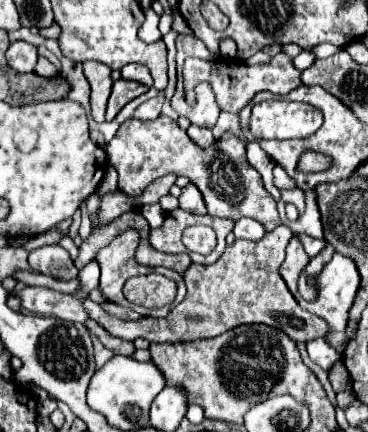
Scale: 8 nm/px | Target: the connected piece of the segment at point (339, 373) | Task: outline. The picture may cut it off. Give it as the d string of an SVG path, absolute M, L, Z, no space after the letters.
M336 362L330 368L330 384L332 384L334 392L342 392L342 390L346 390L350 386L350 378L348 378L348 372L342 366L342 362Z

